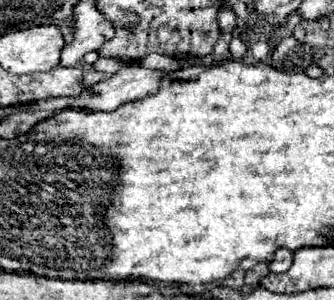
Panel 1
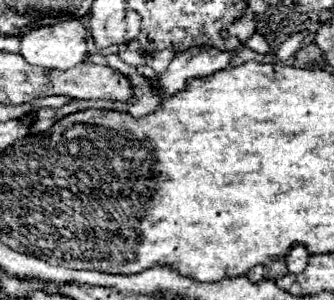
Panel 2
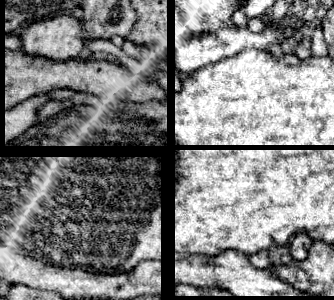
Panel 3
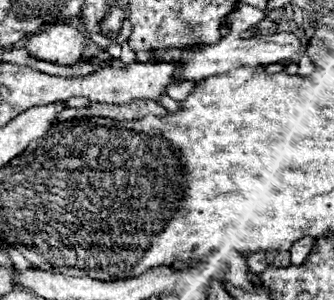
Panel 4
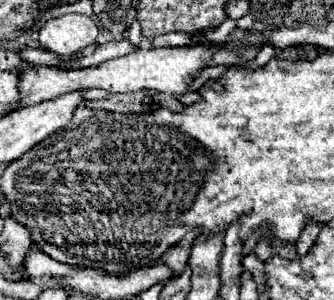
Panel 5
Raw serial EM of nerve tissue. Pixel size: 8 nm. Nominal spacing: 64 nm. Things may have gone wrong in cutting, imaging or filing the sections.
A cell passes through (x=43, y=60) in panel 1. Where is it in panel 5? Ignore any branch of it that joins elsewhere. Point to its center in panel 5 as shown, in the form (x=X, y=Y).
(x=66, y=37)

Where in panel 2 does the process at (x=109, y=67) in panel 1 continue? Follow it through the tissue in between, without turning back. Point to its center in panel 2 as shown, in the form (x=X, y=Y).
(x=135, y=59)

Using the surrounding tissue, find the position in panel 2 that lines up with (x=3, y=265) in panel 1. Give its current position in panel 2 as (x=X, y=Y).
(x=19, y=261)

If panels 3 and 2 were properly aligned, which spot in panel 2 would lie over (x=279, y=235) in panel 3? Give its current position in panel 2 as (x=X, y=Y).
(x=277, y=245)

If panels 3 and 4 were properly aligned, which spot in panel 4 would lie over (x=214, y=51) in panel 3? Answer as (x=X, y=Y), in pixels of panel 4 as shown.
(x=203, y=67)

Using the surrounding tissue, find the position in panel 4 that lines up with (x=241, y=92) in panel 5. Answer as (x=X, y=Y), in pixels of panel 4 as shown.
(x=232, y=102)

